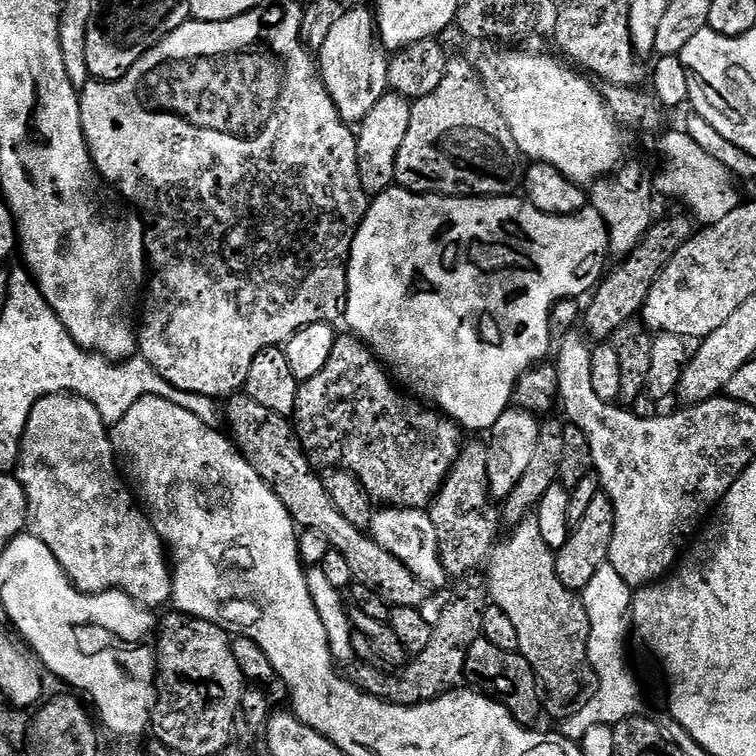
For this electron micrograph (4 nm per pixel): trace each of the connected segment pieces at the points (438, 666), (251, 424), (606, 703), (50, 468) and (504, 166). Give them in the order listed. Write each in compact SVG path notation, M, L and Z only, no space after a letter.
M470 574L463 577L446 607L444 607L438 618L432 623L429 645L418 652L403 667L403 674L398 676L385 676L378 668L368 664L355 663L348 679L356 688L364 693L386 700L391 704L416 705L424 704L426 701L435 700L442 692L451 691L457 687L463 679L465 666L465 653L469 646L476 640L481 639L483 632L482 618L488 604L488 596L484 587L483 577Z
M233 394L227 397L226 404L228 409L225 412L223 409L222 416L228 419L227 431L237 452L246 458L246 462L250 462L250 466L254 466L258 478L262 478L262 482L274 490L282 506L286 506L292 516L297 529L315 532L325 540L331 551L343 554L350 566L353 581L378 594L378 598L382 598L392 608L420 608L423 600L430 595L428 585L410 574L408 567L398 562L394 554L378 546L378 542L366 534L365 529L354 526L342 518L342 514L338 514L334 502L330 502L330 494L326 494L323 479L318 472L316 476L317 469L313 461L300 445L293 421L266 410L266 406L258 406L258 402L246 394Z
M605 562L598 566L594 578L586 582L582 599L586 606L586 618L590 618L590 638L588 639L588 662L595 675L600 676L600 689L565 722L563 735L569 740L581 741L586 730L595 724L614 726L619 720L635 716L641 711L640 688L636 685L636 676L628 665L628 632L630 636L630 613L634 589L622 577L618 570Z
M59 392L36 403L20 439L20 461L14 475L28 499L27 527L31 535L50 546L50 554L58 558L76 589L80 592L124 592L149 610L171 601L172 573L166 545L118 467L109 425L86 398Z
M452 58L446 66L446 78L442 78L438 90L412 104L410 126L406 129L402 150L398 150L396 184L410 192L438 196L511 196L522 184L520 160L522 153L514 142L514 134L510 134L506 118L502 118L498 106L494 106L485 90L477 65Z

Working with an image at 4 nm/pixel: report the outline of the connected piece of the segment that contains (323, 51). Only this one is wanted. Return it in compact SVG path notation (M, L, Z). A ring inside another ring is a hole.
M349 7L336 17L326 42L322 42L318 50L318 64L324 84L332 94L332 101L349 126L359 125L366 114L374 110L374 102L389 91L388 62L389 57L378 39L376 17L371 7Z

